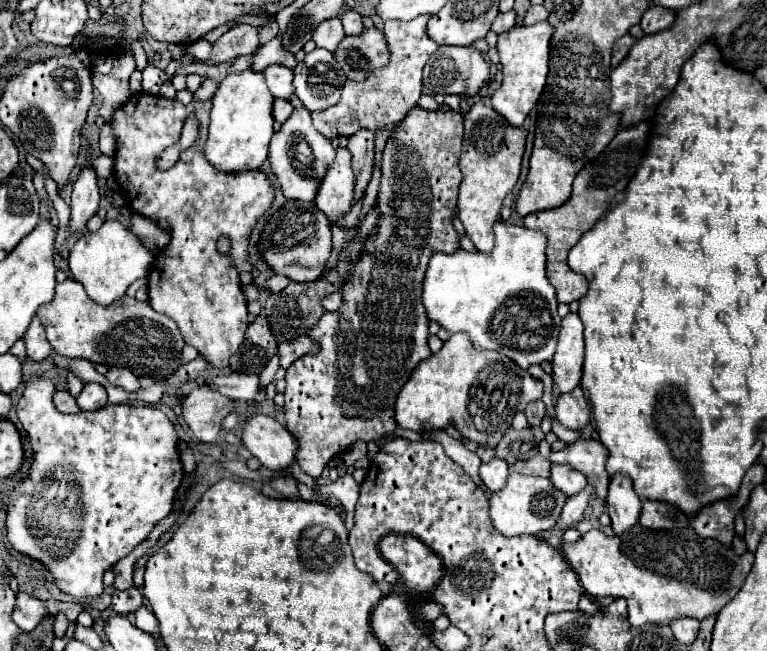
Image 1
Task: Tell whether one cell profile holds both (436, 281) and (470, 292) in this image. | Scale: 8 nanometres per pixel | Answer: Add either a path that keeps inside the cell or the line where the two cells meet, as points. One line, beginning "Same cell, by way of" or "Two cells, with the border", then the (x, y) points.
Same cell, by way of (453, 289)

